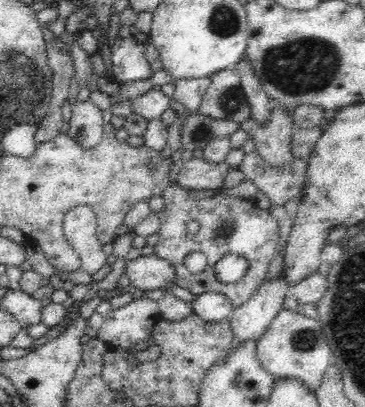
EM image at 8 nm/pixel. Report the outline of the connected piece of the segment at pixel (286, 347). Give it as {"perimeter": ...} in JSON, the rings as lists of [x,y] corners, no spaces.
{"perimeter":[[[280,309],[263,335],[257,339],[257,359],[263,369],[277,379],[293,377],[305,387],[315,391],[333,357],[323,328],[317,318],[309,318],[297,311]]]}

